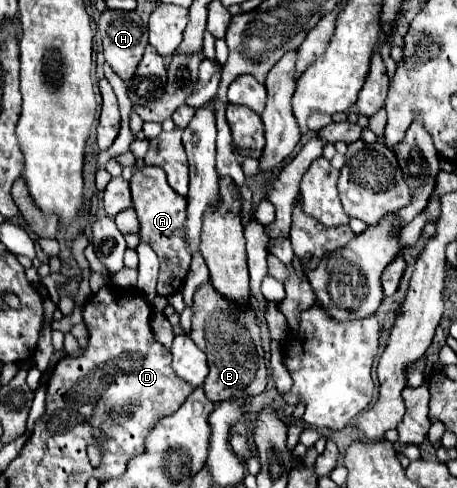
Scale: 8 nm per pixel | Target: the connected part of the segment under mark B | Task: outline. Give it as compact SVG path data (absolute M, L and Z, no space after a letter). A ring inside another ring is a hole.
M205 283L195 291L191 337L205 353L209 353L207 357L209 375L203 383L203 389L211 401L223 401L227 397L245 399L265 389L267 369L265 369L265 357L263 357L259 327L257 327L253 309L249 311L243 311L239 307L235 309L235 305L223 299L213 289L211 283ZM207 343L211 345L215 343L215 351L213 347L207 347Z

